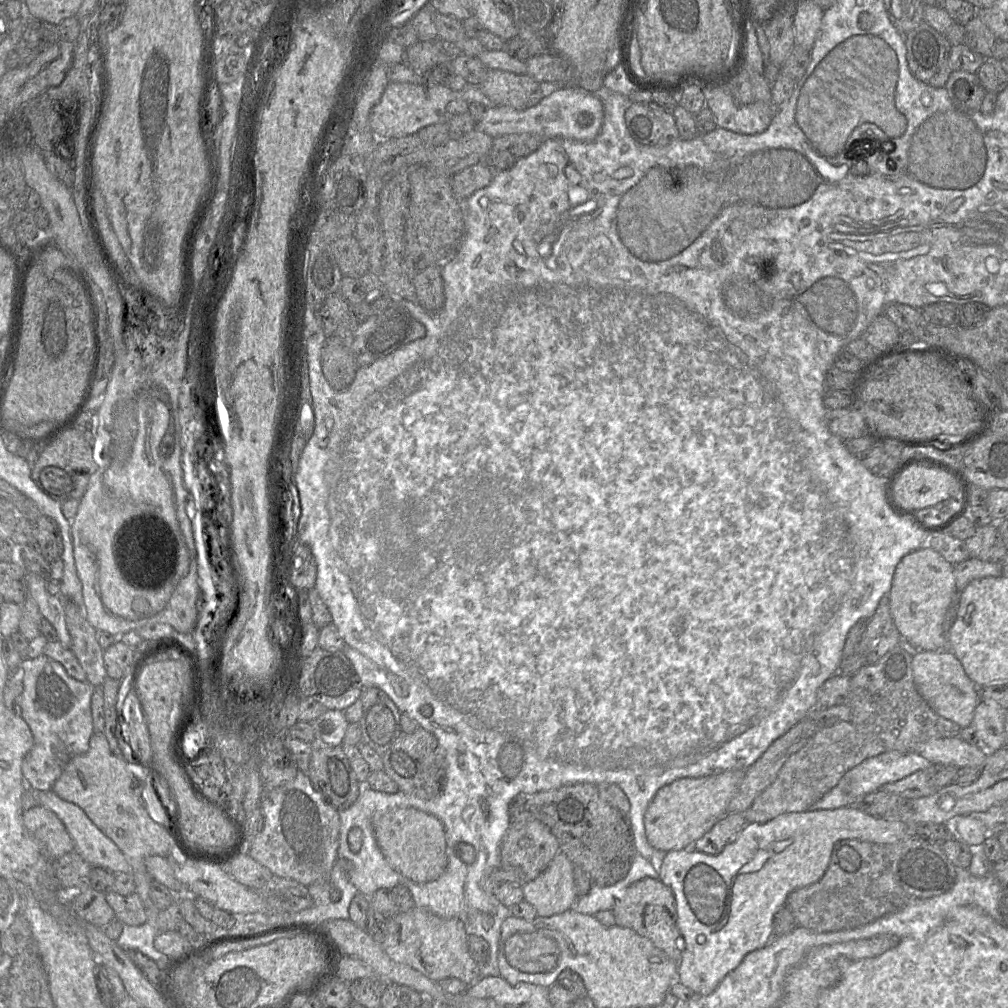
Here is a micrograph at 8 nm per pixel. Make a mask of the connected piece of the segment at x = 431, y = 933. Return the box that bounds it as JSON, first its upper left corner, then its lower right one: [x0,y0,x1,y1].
[381,906,480,985]

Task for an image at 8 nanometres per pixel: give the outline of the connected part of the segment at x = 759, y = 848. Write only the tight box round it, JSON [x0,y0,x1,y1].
[659,806,914,996]

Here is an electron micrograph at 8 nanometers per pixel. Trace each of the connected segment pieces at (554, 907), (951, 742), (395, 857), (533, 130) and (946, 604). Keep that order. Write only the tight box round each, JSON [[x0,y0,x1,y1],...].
[[522,852,577,916],[916,737,987,768],[372,807,446,883],[476,88,604,142],[889,546,957,651]]

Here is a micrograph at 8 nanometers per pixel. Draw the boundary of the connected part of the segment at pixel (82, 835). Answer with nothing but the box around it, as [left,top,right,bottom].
[35,789,131,873]

